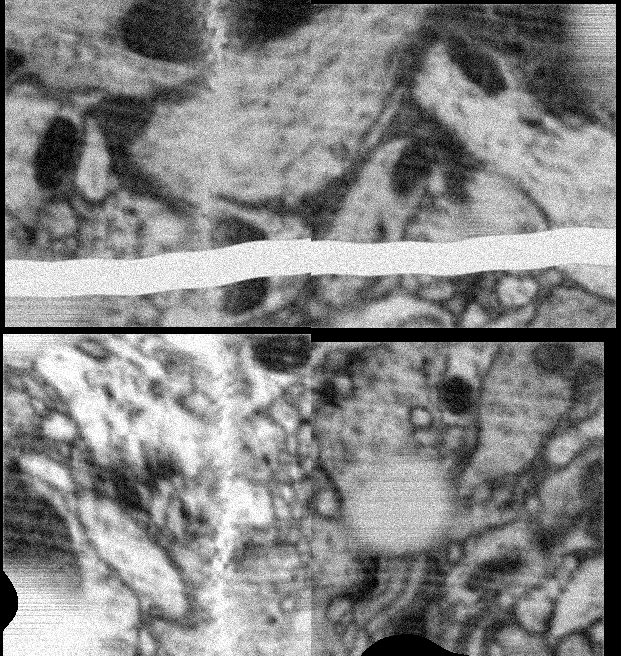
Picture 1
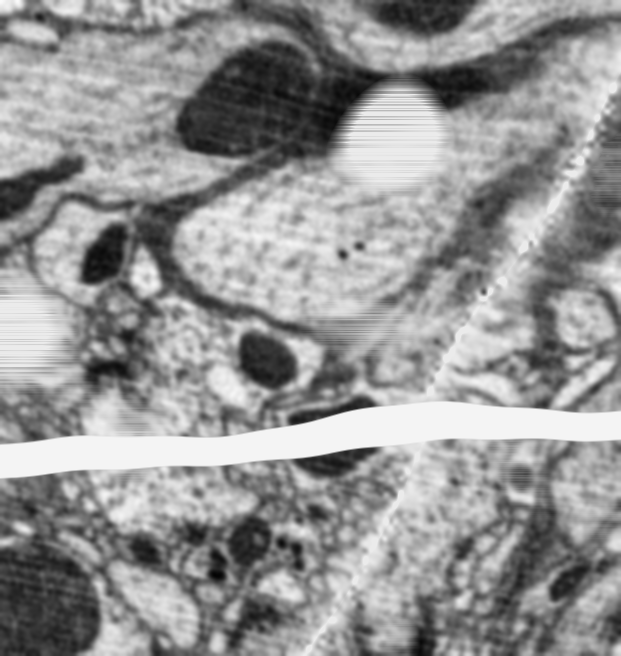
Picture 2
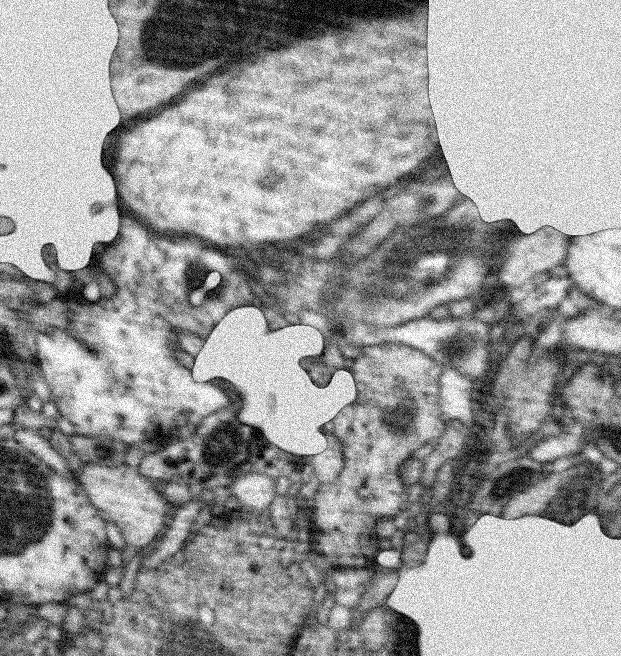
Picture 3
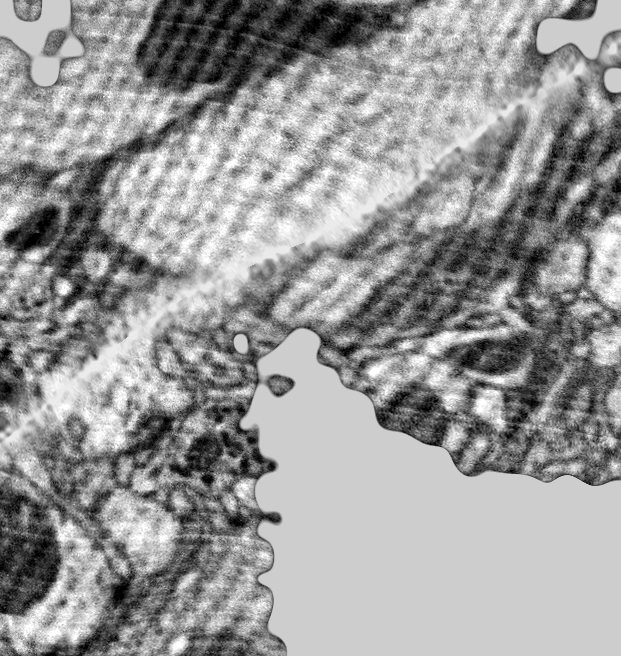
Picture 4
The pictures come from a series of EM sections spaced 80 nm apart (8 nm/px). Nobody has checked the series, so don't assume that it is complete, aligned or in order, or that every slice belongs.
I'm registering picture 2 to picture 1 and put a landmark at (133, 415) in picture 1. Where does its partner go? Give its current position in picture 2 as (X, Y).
(166, 495)

